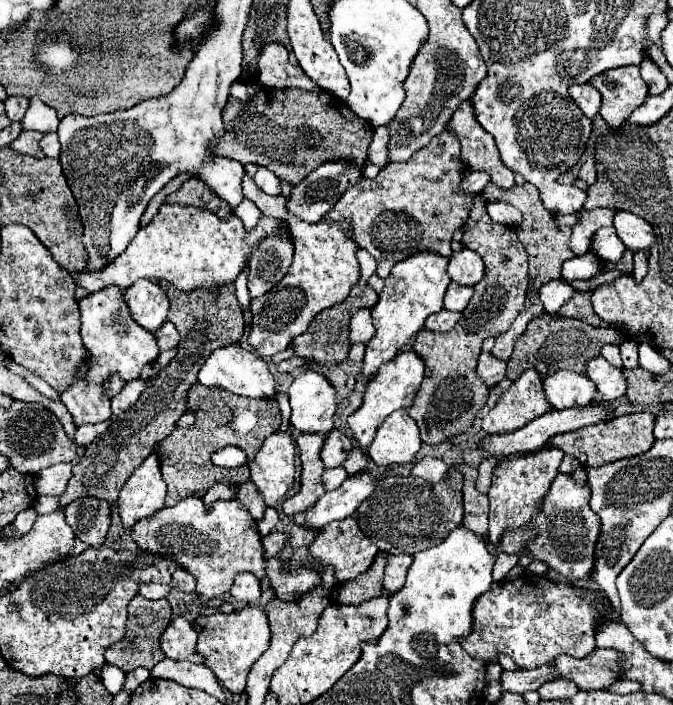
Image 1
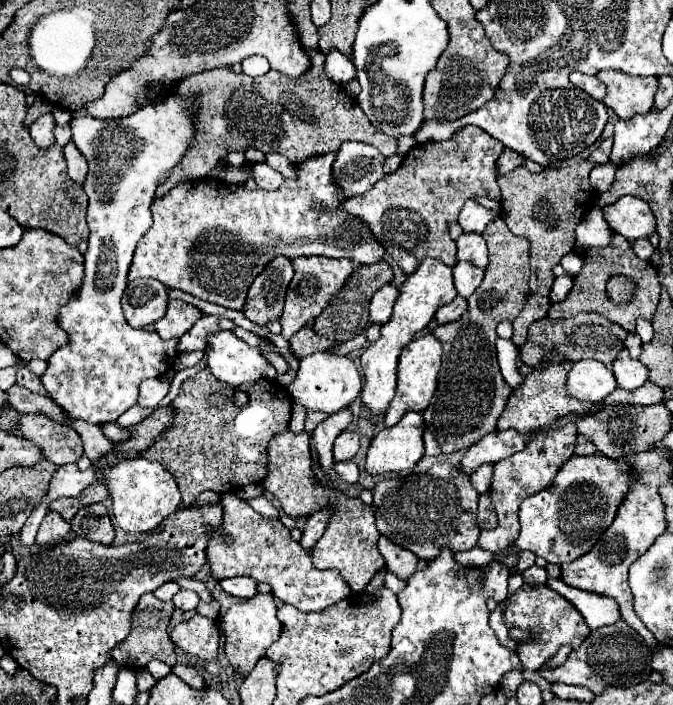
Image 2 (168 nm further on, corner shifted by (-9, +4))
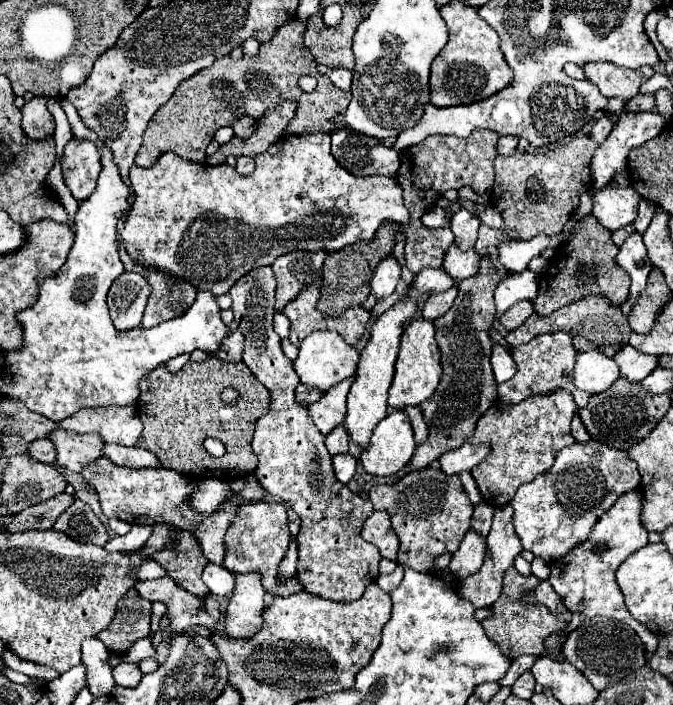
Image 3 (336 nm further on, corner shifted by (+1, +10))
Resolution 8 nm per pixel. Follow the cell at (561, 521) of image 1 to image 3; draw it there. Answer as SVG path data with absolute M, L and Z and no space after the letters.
M602 442L572 444L558 452L552 468L532 482L522 484L512 498L514 530L524 550L554 562L566 556L574 546L588 538L596 520L628 490L640 486L640 474L634 460L624 450L608 448Z

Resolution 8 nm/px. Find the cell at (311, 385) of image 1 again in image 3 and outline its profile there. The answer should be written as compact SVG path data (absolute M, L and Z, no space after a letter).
M320 330L320 332L314 332L314 334L306 336L304 342L300 344L298 358L294 360L294 370L296 370L298 378L300 378L300 384L318 388L320 392L326 392L332 386L336 386L342 380L346 380L346 378L356 374L358 358L360 358L358 352L352 346L348 346L338 332Z

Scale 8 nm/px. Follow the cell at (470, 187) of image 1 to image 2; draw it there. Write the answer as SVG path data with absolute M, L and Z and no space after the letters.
M504 150L502 152L502 156L498 158L498 164L496 164L496 170L500 170L498 174L502 176L502 174L508 174L508 172L512 172L514 168L518 168L520 164L524 162L524 158L522 158L522 154L516 154L514 150Z

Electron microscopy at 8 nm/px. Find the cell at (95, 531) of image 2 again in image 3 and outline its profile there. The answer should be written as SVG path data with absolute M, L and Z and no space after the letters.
M76 500L60 514L60 518L54 524L54 530L64 532L78 542L92 542L98 546L104 546L108 542L106 526L82 500Z

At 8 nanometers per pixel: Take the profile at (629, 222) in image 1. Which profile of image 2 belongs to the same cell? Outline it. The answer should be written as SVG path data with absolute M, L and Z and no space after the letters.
M622 196L618 202L602 208L606 222L626 240L634 242L638 238L648 238L656 230L654 214L648 202L636 196Z

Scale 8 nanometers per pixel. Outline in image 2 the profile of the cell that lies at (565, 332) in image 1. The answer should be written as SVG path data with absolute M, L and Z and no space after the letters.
M588 312L588 314L578 314L574 318L560 318L560 320L552 320L552 318L542 318L536 320L530 330L528 330L528 340L526 344L520 348L520 360L528 366L536 366L548 352L558 350L560 354L564 354L566 358L570 358L570 362L576 360L584 360L584 358L594 358L604 362L606 366L610 366L614 362L614 358L618 356L618 352L624 348L624 338L628 336L628 332L610 322L608 318Z

